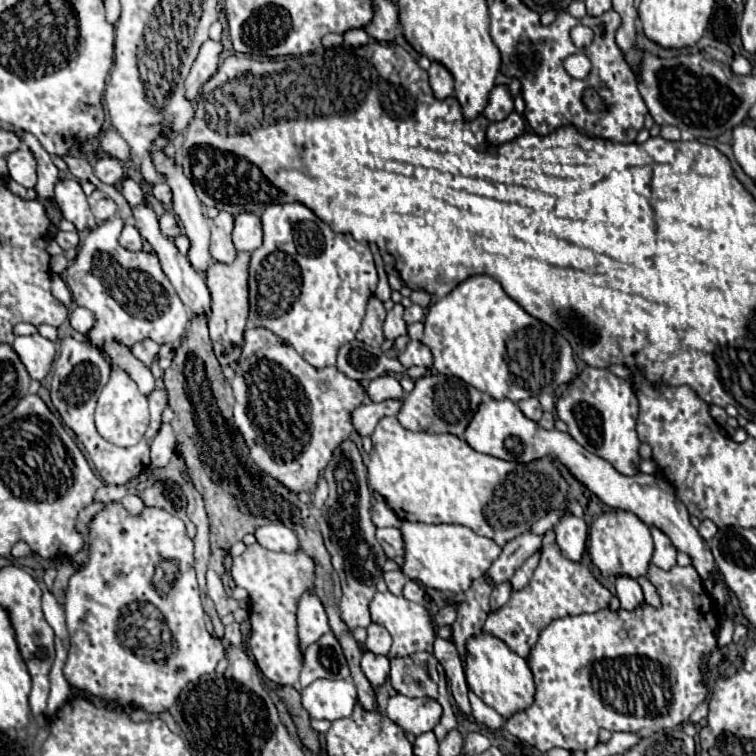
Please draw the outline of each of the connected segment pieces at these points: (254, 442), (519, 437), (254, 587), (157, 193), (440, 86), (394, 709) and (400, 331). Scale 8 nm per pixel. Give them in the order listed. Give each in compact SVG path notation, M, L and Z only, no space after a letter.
M250 327L246 329L244 339L246 343L238 359L236 377L232 381L232 391L236 399L234 423L244 435L254 463L264 473L268 473L270 477L276 477L276 481L280 481L284 487L296 493L312 491L316 489L320 471L332 459L334 449L350 437L352 433L350 413L352 409L364 403L366 391L358 381L346 377L336 367L324 367L324 369L312 367L294 351L290 343L280 339L270 329Z
M484 399L478 405L472 421L468 423L468 427L464 431L464 439L468 441L468 445L472 449L476 449L480 453L486 453L486 455L492 455L492 457L506 459L506 461L528 463L528 461L540 459L544 455L558 457L558 461L562 465L566 465L570 469L570 473L580 483L584 483L600 501L604 501L606 505L610 505L614 509L632 511L646 525L656 525L660 531L664 531L672 539L674 547L678 551L686 553L692 559L692 565L700 573L702 579L714 579L712 595L716 597L718 605L726 607L730 603L730 591L726 589L722 579L716 579L718 567L714 563L714 557L712 557L710 549L706 553L706 541L700 537L698 529L690 523L688 509L684 507L684 503L678 501L672 485L668 485L664 479L660 479L656 475L644 475L644 473L636 473L632 477L622 475L606 459L586 451L568 433L562 433L562 431L556 431L556 429L552 429L552 431L542 429L538 423L524 417L520 407L514 401L508 401L508 399L500 399L500 401Z
M258 543L250 545L240 557L234 559L232 565L234 583L238 587L244 587L254 601L254 605L250 607L250 651L256 659L258 669L278 685L296 685L298 675L304 667L296 625L296 597L300 597L304 589L312 587L312 577L314 561L302 551L292 555L274 553Z
M166 183L154 185L154 187L152 187L152 193L154 193L154 197L156 197L164 207L170 209L170 205L172 205L172 191L170 191L170 187L168 187Z
M432 61L430 69L430 87L434 89L434 95L440 99L446 99L450 95L454 95L454 79L452 73L438 61Z
M394 695L388 699L386 713L406 733L420 735L434 729L434 725L440 721L442 707L438 701L428 697L410 699L404 695Z
M398 303L398 305L394 305L394 309L392 311L388 311L388 315L386 315L386 325L384 325L384 337L388 339L388 341L394 341L396 337L400 337L400 335L408 335L408 331L406 331L406 323L404 323L404 319L402 319L402 313L404 313L404 307Z

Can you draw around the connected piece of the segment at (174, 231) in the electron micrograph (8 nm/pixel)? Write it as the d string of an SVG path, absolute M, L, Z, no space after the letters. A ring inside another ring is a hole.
M164 213L164 215L160 217L160 231L162 231L168 239L174 239L174 237L180 235L180 225L178 225L178 221L174 219L174 215Z

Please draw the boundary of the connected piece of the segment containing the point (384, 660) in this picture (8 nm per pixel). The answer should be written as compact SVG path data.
M364 651L362 655L362 671L372 683L372 687L380 687L390 671L390 659L384 655L374 655L372 651Z

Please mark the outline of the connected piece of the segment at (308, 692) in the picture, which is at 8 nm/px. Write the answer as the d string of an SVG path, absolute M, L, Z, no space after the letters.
M318 679L302 689L302 705L314 719L336 721L348 717L356 703L356 687L346 679Z

